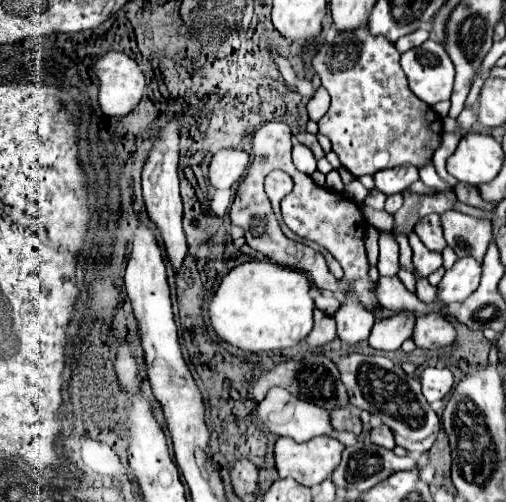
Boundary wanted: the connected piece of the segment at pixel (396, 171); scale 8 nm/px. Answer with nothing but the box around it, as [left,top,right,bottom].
[373,164,419,196]

